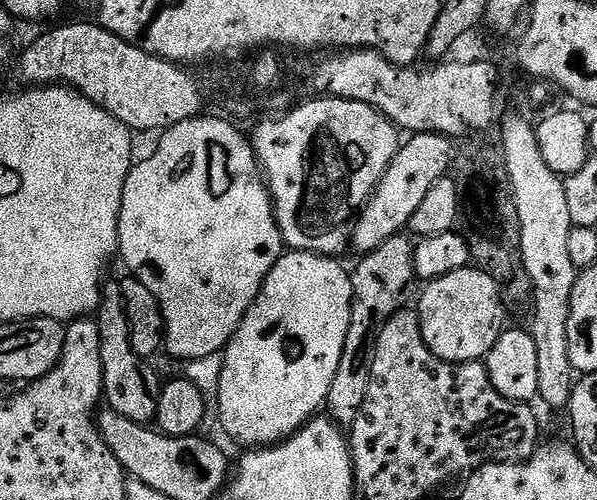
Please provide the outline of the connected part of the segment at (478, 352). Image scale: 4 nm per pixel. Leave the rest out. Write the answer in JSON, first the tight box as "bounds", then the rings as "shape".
{"bounds":[415,265,507,363],"shape":[[[473,265],[428,280],[424,287],[425,292],[415,304],[415,310],[427,349],[431,349],[431,353],[435,353],[435,357],[445,363],[475,363],[484,360],[507,327],[503,287]]]}

